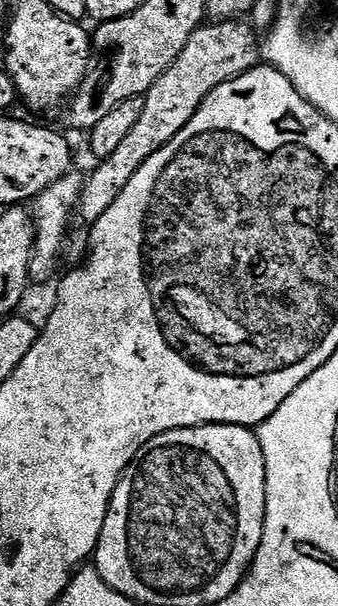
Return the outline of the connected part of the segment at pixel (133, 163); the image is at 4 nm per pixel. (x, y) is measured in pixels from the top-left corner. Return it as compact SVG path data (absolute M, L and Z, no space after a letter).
M246 20L217 21L200 25L197 32L185 43L185 51L177 55L173 67L153 83L153 87L145 95L145 111L141 111L141 119L129 131L129 136L120 143L117 151L104 161L98 162L91 174L86 174L83 190L79 196L78 220L83 220L87 227L94 227L113 207L113 203L125 191L129 179L137 175L137 171L165 143L169 143L186 127L189 119L201 107L201 103L221 83L233 80L242 73L248 73L261 61L261 41L256 30Z

